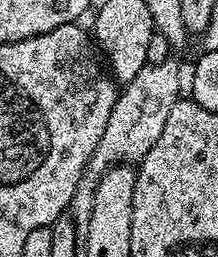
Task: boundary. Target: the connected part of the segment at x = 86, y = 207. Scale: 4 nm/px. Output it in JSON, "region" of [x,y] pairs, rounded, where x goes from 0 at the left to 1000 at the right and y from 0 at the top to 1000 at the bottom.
{"region":[[[803,226],[743,241],[739,253],[670,245],[601,315],[560,331],[532,370],[518,444],[500,444],[500,475],[482,490],[482,521],[463,521],[463,553],[427,584],[399,634],[399,665],[362,700],[317,837],[344,872],[344,903],[372,926],[394,922],[408,895],[408,844],[427,837],[427,770],[454,720],[454,696],[505,654],[619,646],[683,599],[702,553],[739,537],[739,506],[757,506],[757,475],[794,432],[794,412],[830,385],[821,358],[821,249]]]}

